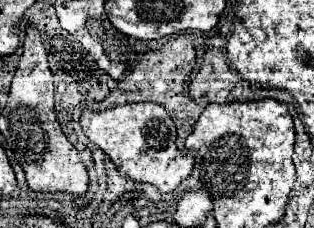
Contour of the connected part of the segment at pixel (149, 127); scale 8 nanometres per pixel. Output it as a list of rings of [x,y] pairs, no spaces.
[[[131,103],[105,111],[83,111],[79,123],[89,141],[103,149],[117,169],[127,173],[127,177],[133,181],[151,183],[161,193],[169,193],[191,175],[193,157],[183,155],[177,149],[177,127],[165,107],[159,103]]]

